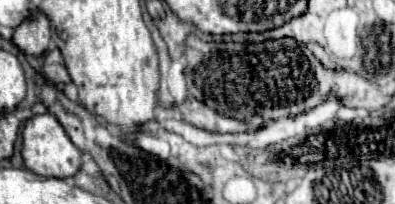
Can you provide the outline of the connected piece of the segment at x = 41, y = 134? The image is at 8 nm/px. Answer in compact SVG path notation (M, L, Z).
M52 113L34 115L26 121L22 129L22 159L24 159L26 169L44 177L64 179L80 171L80 149L70 141L64 127Z

